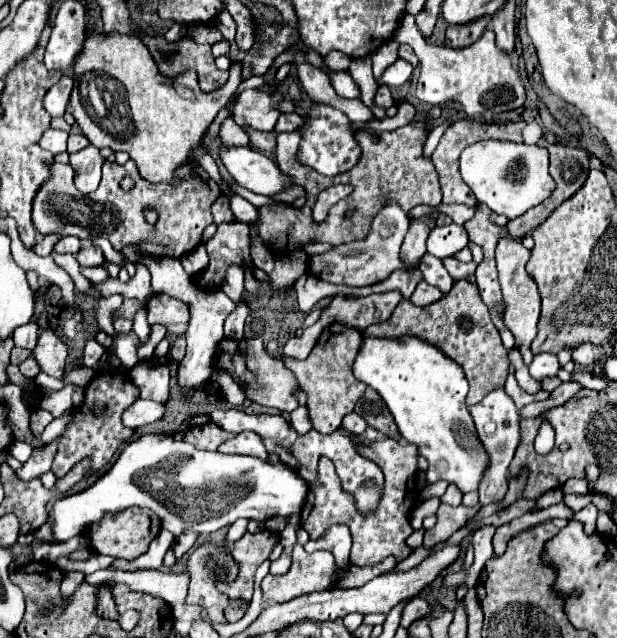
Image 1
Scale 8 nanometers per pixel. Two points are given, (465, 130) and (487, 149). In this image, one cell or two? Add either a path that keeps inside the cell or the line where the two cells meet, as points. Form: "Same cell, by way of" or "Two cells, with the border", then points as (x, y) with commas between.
Two cells, with the border (463, 181), (459, 169), (459, 159), (466, 146), (489, 139), (500, 139), (517, 143), (523, 142)

